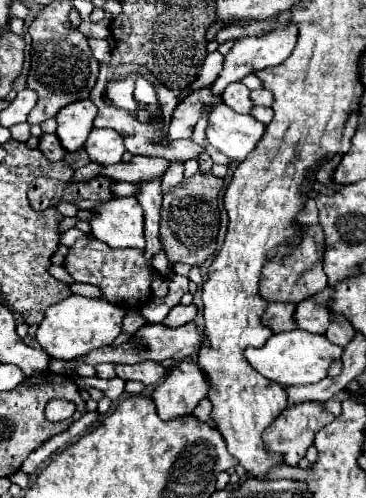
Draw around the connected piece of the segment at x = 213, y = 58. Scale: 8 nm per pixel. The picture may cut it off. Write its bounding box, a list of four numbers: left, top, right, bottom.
[192,51,224,89]

